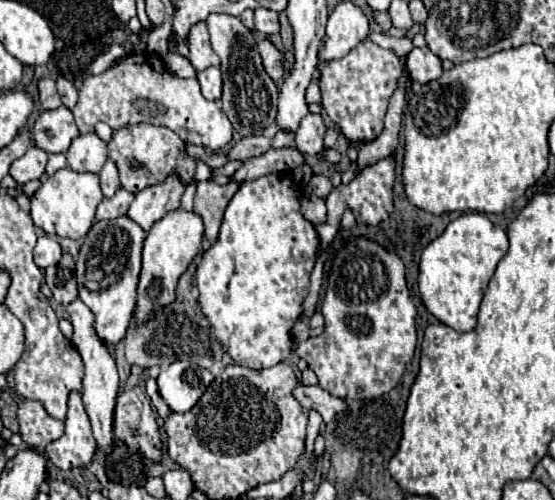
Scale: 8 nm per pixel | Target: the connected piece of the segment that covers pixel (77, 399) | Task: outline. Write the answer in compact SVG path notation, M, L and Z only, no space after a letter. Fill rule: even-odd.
M73 391L69 395L65 433L57 441L51 441L45 447L45 453L57 469L73 469L73 467L83 467L91 463L95 447L97 443L81 401L81 393Z

